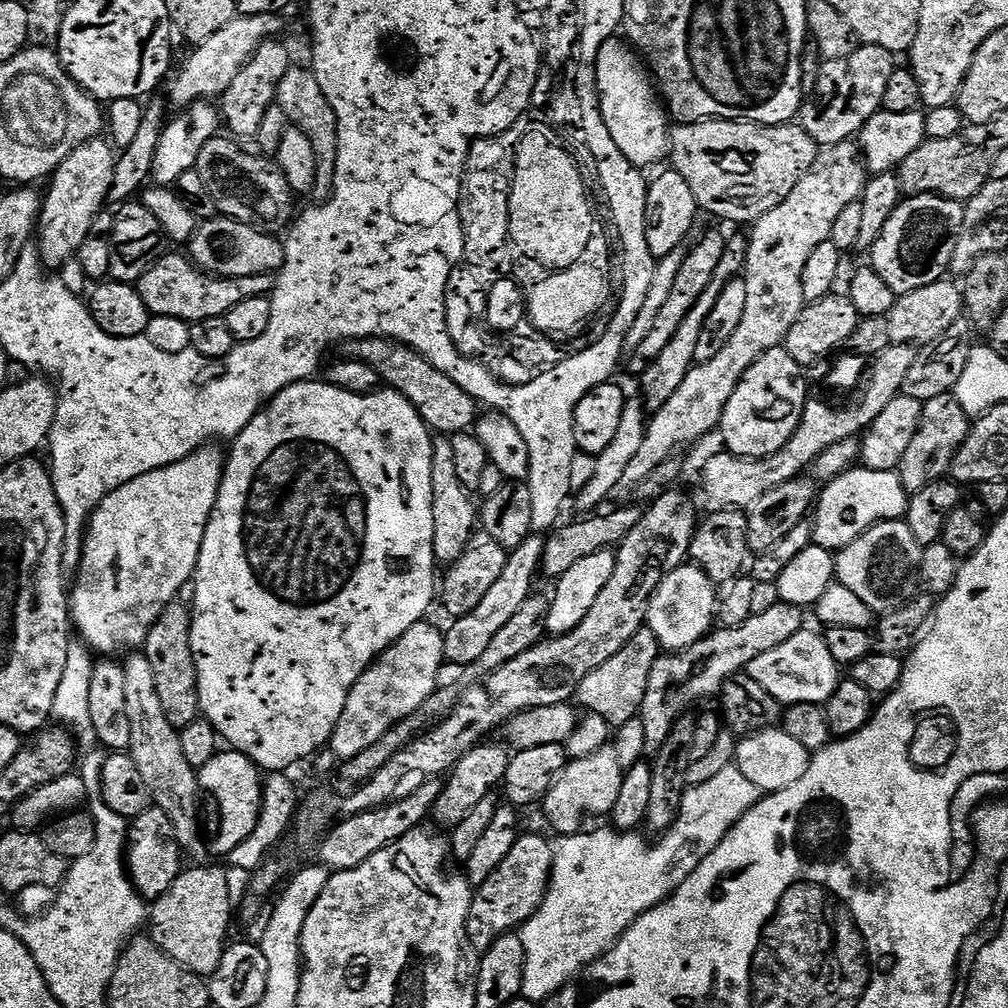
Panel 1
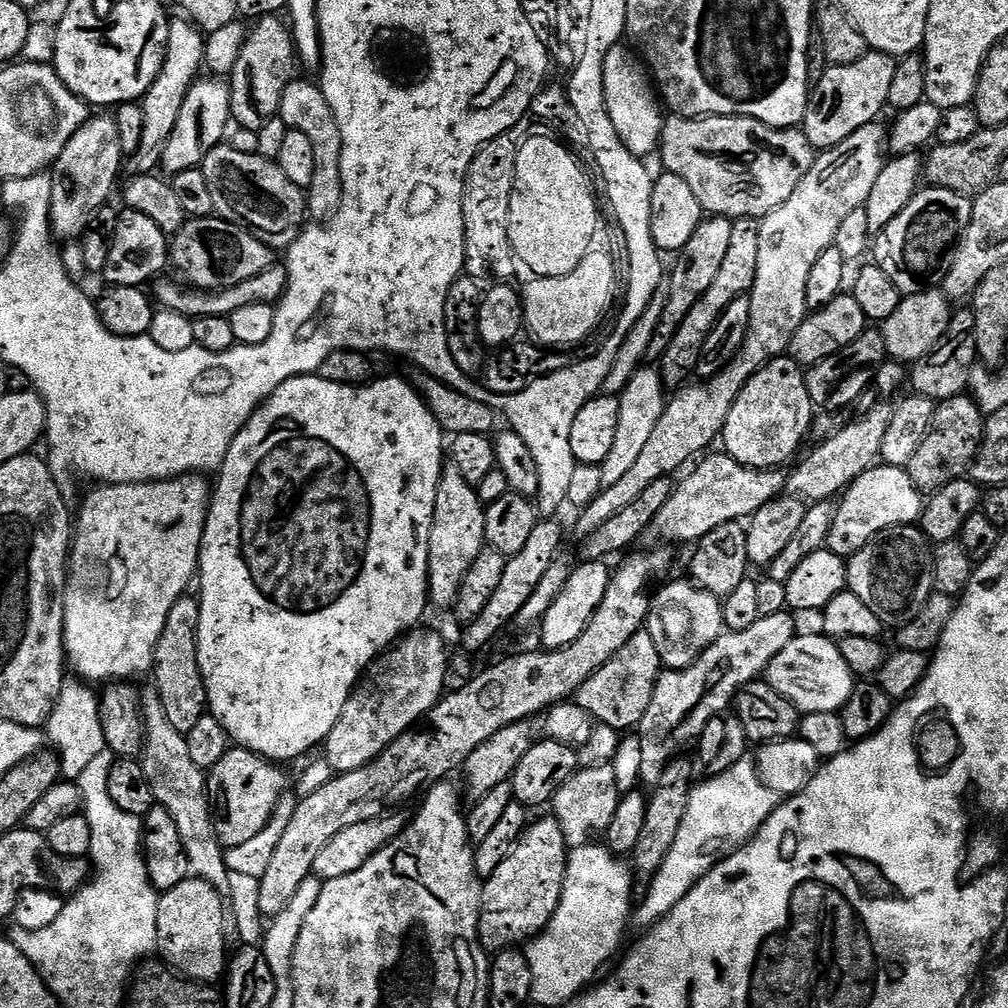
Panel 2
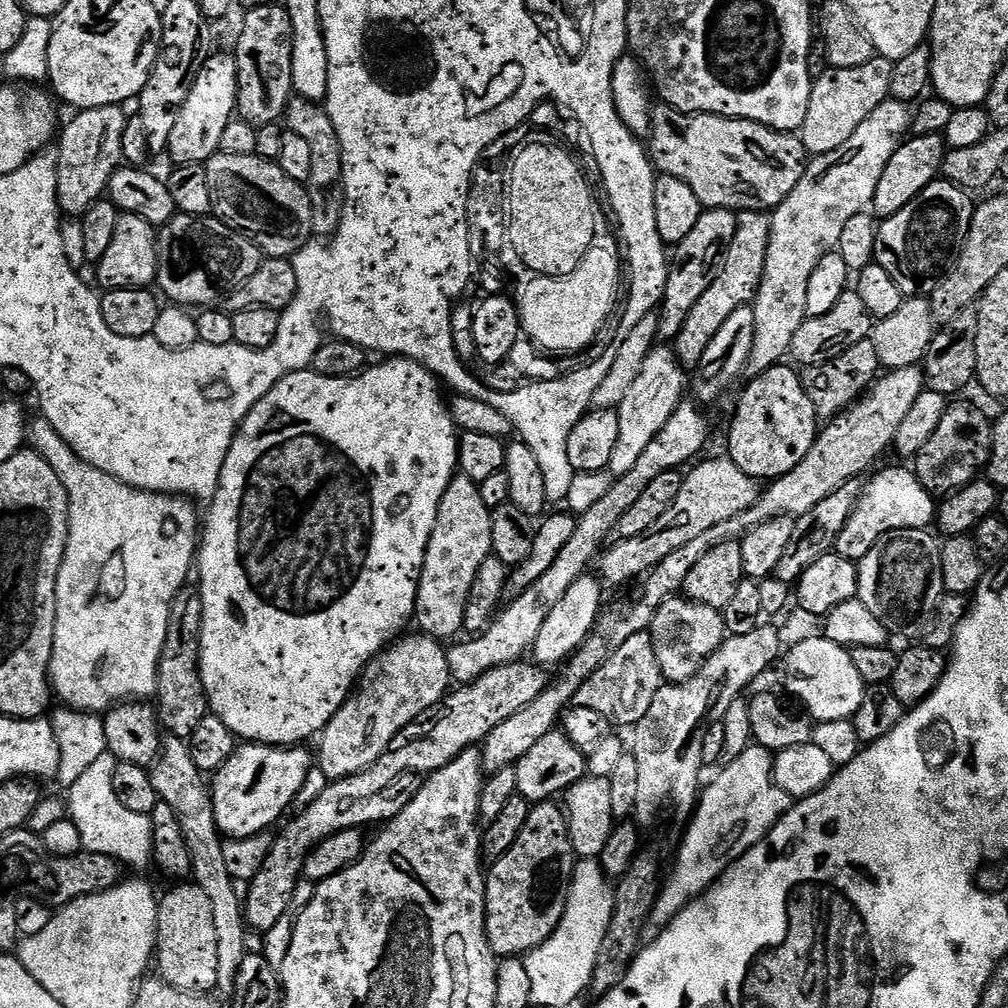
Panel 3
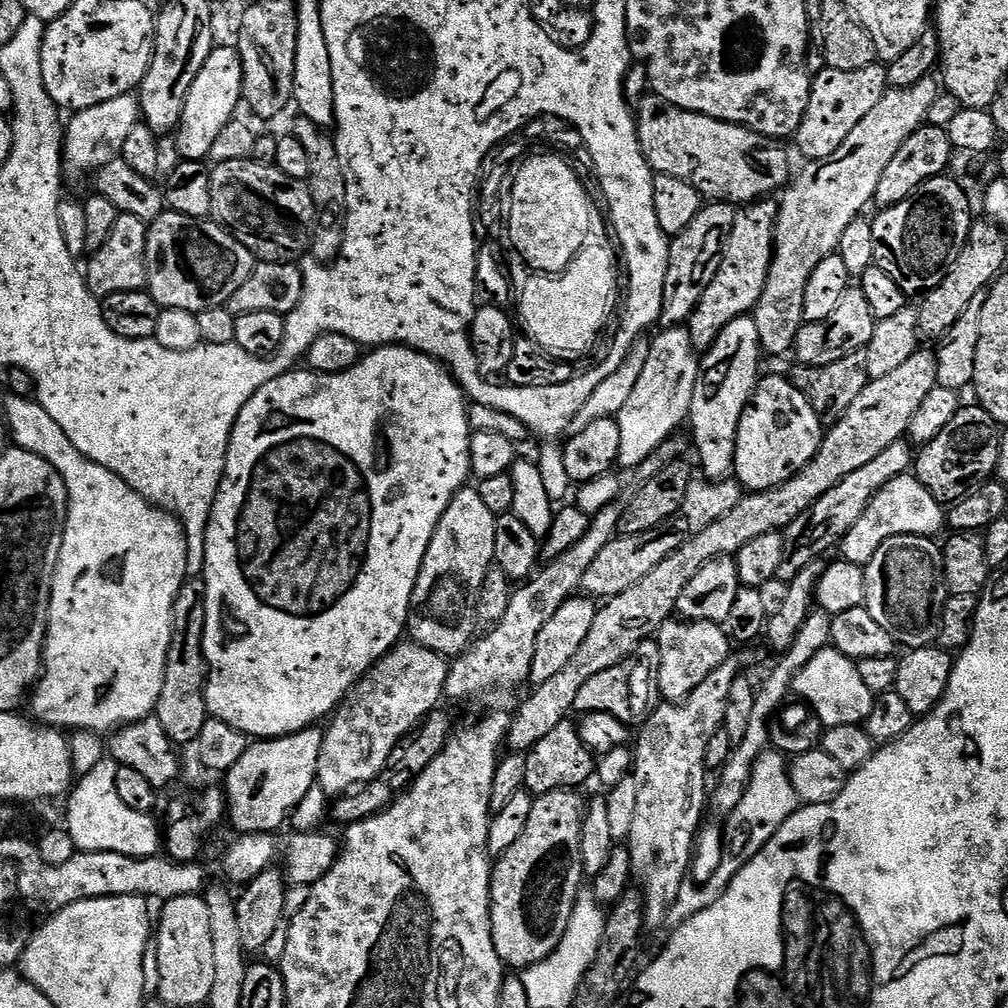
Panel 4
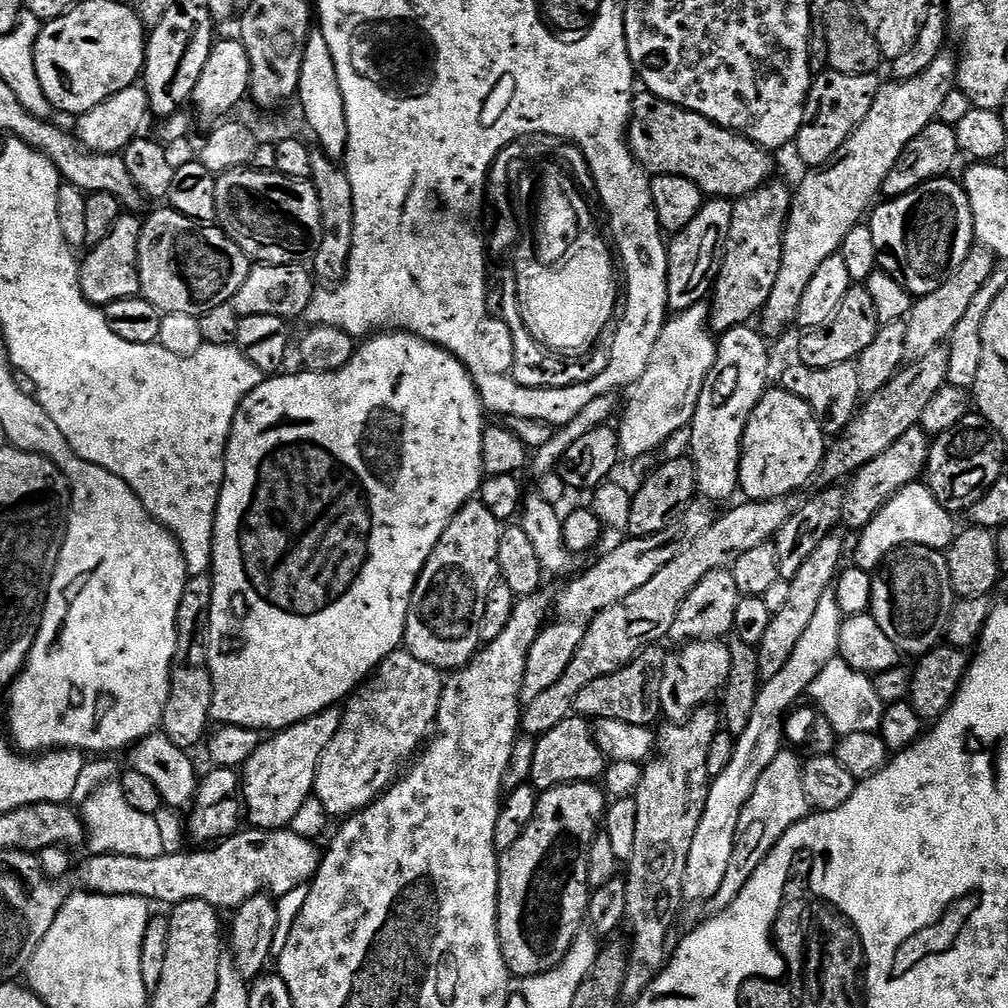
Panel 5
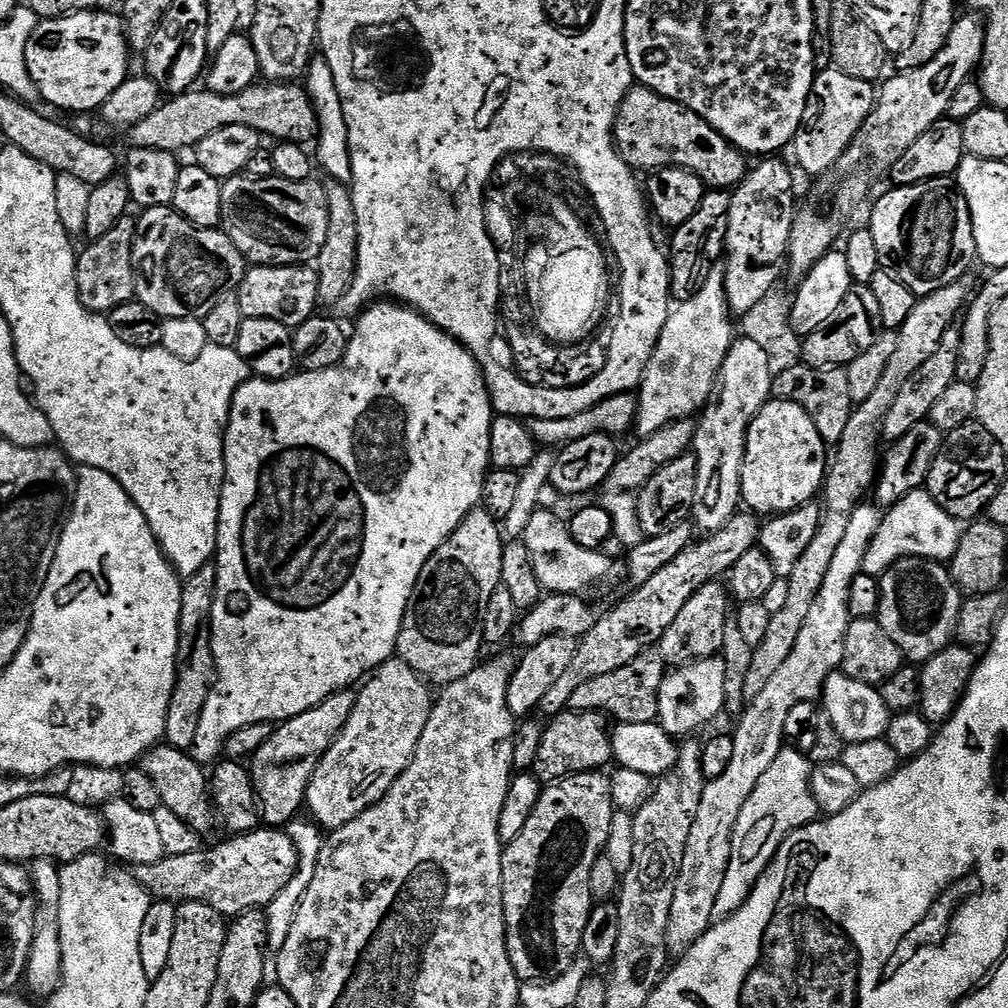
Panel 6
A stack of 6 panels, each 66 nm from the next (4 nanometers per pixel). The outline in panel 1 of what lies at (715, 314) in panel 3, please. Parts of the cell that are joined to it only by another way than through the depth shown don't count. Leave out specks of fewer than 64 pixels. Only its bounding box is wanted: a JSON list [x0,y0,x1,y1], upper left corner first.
[639,236,748,413]

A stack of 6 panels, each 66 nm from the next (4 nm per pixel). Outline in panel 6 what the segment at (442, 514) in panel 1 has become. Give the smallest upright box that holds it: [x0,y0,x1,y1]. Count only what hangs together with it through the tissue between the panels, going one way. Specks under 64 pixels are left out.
[395,506,505,686]

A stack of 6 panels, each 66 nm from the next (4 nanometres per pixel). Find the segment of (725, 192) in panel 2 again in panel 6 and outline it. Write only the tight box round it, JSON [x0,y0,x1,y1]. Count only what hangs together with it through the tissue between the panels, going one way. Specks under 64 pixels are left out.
[614,86,750,190]

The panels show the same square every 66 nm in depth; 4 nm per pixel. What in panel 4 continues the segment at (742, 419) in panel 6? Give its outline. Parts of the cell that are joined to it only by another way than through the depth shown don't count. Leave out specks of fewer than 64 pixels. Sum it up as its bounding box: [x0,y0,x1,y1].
[689,315,762,480]

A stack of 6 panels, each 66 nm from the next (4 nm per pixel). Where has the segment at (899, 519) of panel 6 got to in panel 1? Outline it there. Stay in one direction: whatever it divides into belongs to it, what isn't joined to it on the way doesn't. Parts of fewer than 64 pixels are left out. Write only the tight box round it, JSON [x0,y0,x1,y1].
[812,466,909,554]

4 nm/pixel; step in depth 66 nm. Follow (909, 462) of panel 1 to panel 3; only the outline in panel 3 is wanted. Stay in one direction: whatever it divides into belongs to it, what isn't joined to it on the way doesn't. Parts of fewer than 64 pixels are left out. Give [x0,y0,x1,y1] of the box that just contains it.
[914,403,993,494]

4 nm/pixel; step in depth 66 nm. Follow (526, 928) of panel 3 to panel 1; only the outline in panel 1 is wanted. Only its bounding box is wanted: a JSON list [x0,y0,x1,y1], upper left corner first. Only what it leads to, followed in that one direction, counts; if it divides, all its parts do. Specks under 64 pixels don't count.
[468,835,551,953]

